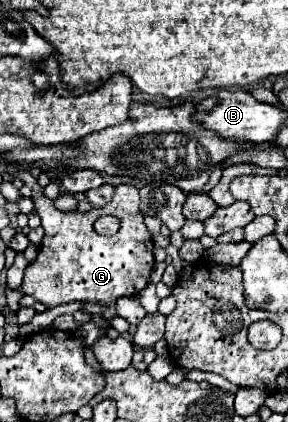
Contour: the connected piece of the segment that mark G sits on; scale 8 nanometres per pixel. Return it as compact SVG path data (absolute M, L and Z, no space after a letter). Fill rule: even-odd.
M40 184L32 186L32 202L36 206L36 212L46 234L36 260L32 260L24 272L24 282L20 290L32 296L34 300L42 302L46 308L54 308L74 300L110 302L108 310L101 313L104 318L104 330L93 322L83 324L75 333L75 336L82 340L82 344L87 345L85 347L90 347L100 338L102 332L111 327L110 318L116 316L116 298L136 296L150 282L150 272L154 266L152 234L144 226L144 216L138 210L138 188L118 184L110 204L106 204L104 208L94 208L84 214L58 211L54 202L42 192L44 188ZM106 214L120 218L120 230L114 236L102 236L94 230L94 222Z

